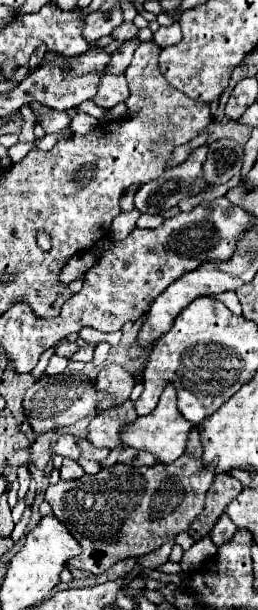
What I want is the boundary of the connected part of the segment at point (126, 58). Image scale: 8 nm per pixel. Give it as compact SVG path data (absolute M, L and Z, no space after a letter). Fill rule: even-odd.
M134 38L134 40L128 40L120 50L116 50L112 54L112 64L108 68L108 74L124 74L126 66L132 62L132 54L134 54L134 50L136 50L138 44L140 42Z

